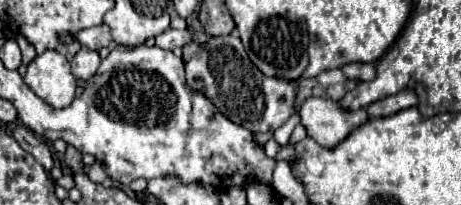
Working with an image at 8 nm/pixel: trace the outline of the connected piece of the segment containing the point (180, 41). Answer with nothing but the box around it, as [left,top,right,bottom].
[156,29,208,49]

